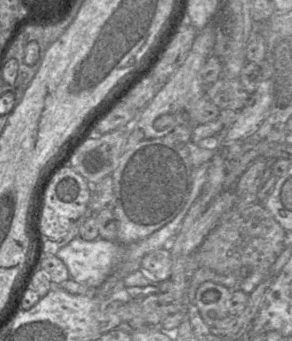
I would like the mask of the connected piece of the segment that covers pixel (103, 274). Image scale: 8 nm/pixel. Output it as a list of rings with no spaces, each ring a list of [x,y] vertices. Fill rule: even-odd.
[[[208,163],[194,168],[192,187],[182,212],[180,211],[170,222],[158,230],[134,243],[123,245],[118,241],[108,241],[100,237],[92,241],[86,241],[79,236],[74,237],[56,253],[56,256],[66,265],[70,278],[90,288],[97,288],[113,271],[120,272],[120,274],[126,276],[127,274],[139,270],[141,268],[142,258],[151,251],[164,248],[168,249],[170,252],[171,240],[176,236],[190,206],[201,194],[202,188],[206,182],[207,171]]]

